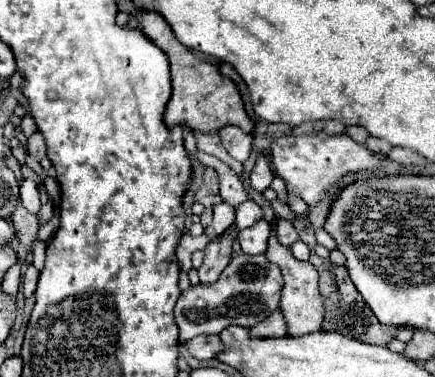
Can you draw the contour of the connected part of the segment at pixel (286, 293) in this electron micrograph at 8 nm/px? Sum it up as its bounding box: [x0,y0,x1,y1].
[265,221,323,335]

